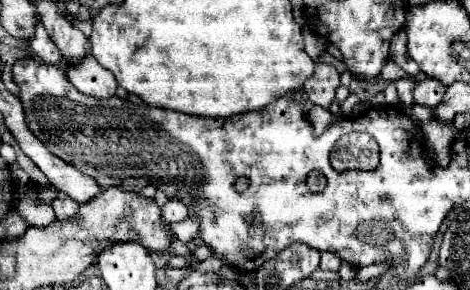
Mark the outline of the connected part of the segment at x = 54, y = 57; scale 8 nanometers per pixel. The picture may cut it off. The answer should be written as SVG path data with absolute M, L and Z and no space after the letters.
M42 23L36 25L36 35L34 35L30 47L32 47L32 51L34 51L44 63L52 63L52 65L58 65L58 63L60 63L60 51L58 51L58 47L52 43L52 39L48 37L48 33L46 33L46 29L44 29Z

